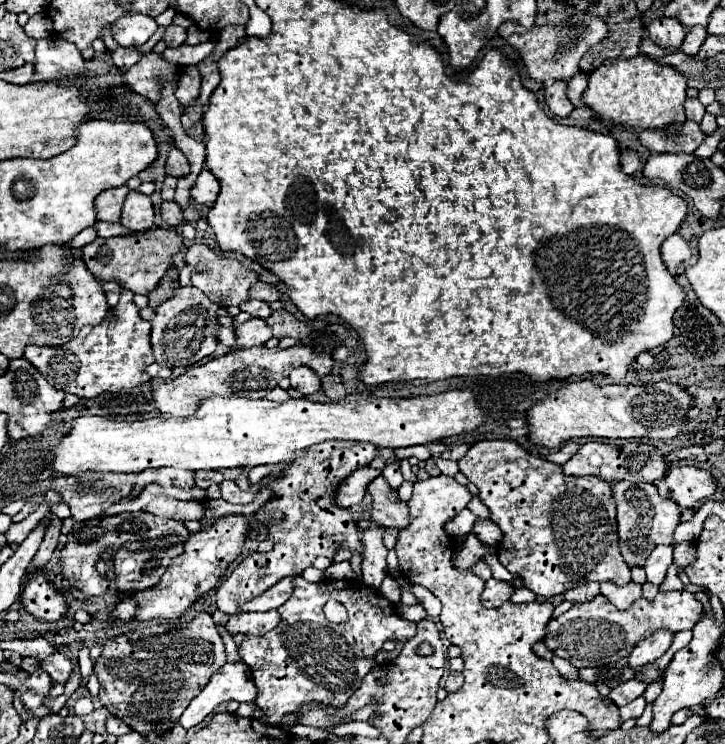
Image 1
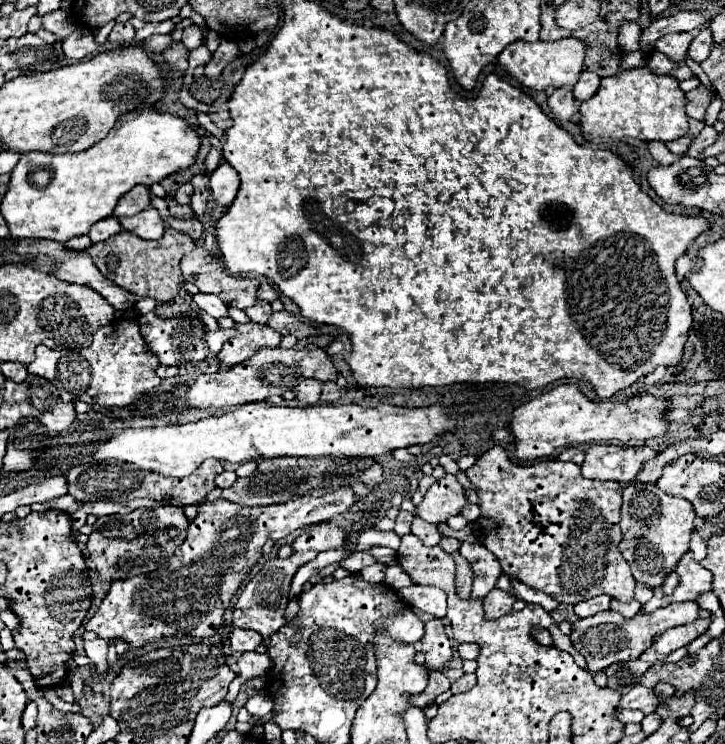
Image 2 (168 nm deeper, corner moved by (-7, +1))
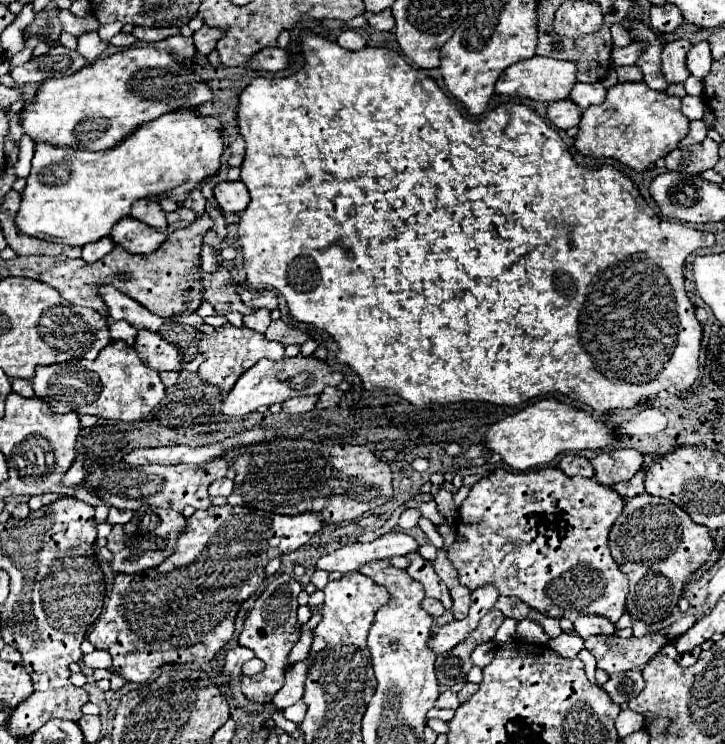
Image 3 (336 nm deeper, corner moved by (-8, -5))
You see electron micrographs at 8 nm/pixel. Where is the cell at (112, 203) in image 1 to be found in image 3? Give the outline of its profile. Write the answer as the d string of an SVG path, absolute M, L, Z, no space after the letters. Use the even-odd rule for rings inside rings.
M147 198L147 200L137 200L131 208L131 216L153 226L153 228L159 228L159 230L167 230L167 220L165 220L165 212L161 210L159 202L153 200L153 198Z

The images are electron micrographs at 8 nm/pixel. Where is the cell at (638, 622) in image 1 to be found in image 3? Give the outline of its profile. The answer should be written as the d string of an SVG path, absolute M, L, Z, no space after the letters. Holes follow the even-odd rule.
M649 632L643 638L621 638L617 634L611 634L589 636L585 640L585 648L597 660L597 668L605 670L607 674L641 668L665 644L669 644L669 636L665 632Z

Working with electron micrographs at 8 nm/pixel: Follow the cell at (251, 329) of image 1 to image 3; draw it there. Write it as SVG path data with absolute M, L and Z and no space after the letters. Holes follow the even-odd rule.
M225 324L219 328L215 336L203 336L199 342L199 352L207 356L207 360L199 366L199 374L209 384L217 386L221 392L229 392L231 386L237 382L237 378L249 370L253 364L257 364L261 358L269 360L281 360L285 356L285 346L275 344L273 340L267 340L263 334L247 328L235 328L231 324Z

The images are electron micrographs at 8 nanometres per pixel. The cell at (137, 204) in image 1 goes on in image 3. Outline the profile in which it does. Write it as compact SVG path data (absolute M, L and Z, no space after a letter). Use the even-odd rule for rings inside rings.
M127 216L127 220L119 220L111 232L115 244L137 254L151 254L163 244L163 240L167 240L167 236L167 232L159 232L157 228L151 228L131 216Z

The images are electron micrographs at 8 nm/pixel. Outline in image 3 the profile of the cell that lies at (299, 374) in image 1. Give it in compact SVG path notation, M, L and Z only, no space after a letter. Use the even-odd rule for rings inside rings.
M297 396L287 402L283 402L283 412L285 414L305 414L315 408L317 396Z

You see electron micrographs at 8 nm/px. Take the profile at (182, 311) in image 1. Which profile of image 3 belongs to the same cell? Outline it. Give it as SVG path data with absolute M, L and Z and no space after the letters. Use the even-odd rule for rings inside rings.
M139 330L135 340L135 350L139 358L153 370L177 370L183 366L183 354L177 346L161 338L157 332Z

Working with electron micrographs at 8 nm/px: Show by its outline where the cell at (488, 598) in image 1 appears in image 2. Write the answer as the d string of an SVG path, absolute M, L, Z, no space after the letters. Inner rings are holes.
M494 588L486 598L484 598L484 614L488 620L496 620L504 614L508 614L512 610L514 604L514 596L508 592L502 592L498 588Z

